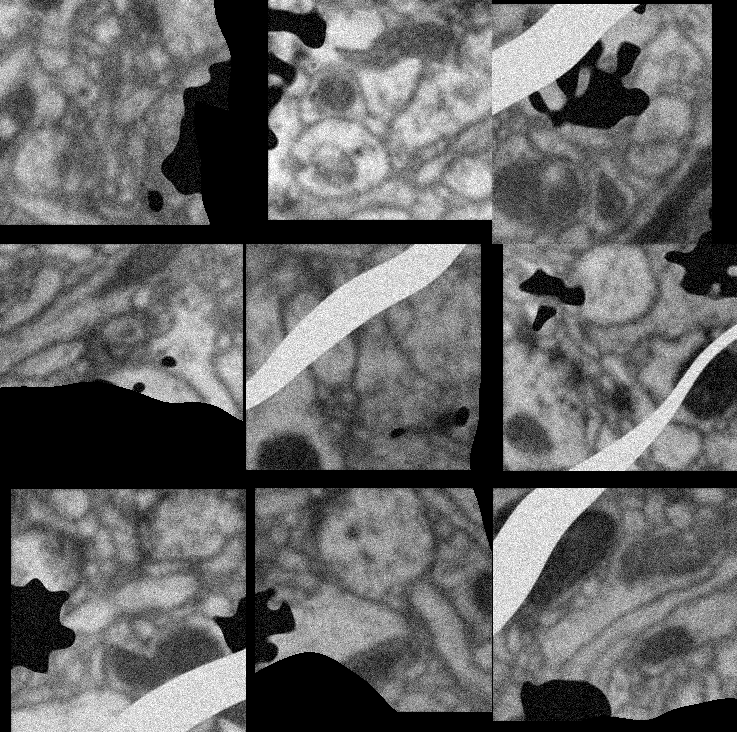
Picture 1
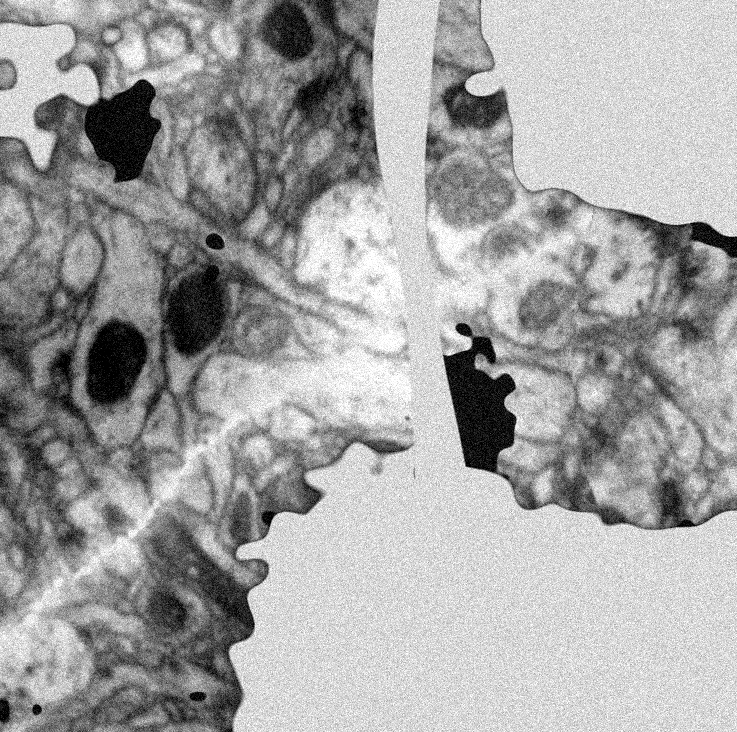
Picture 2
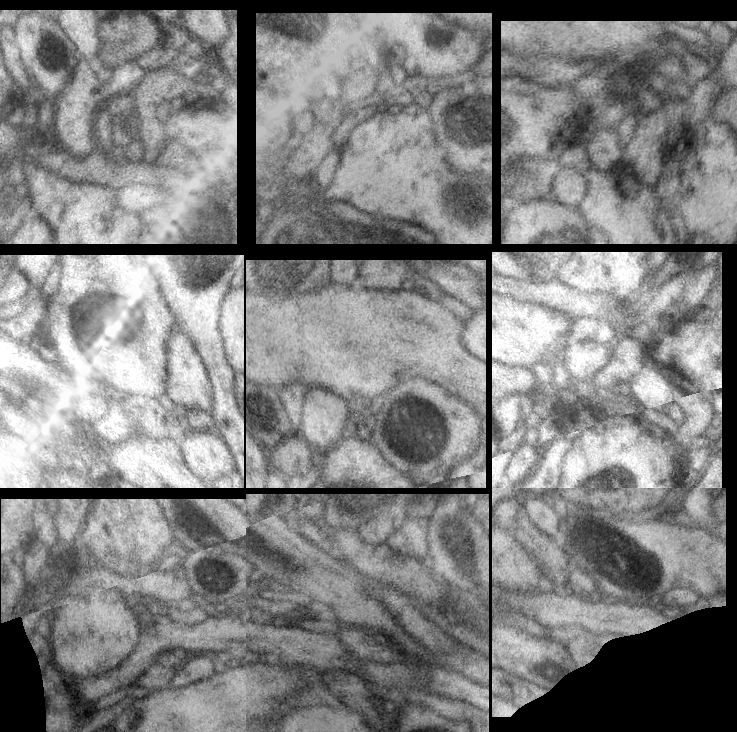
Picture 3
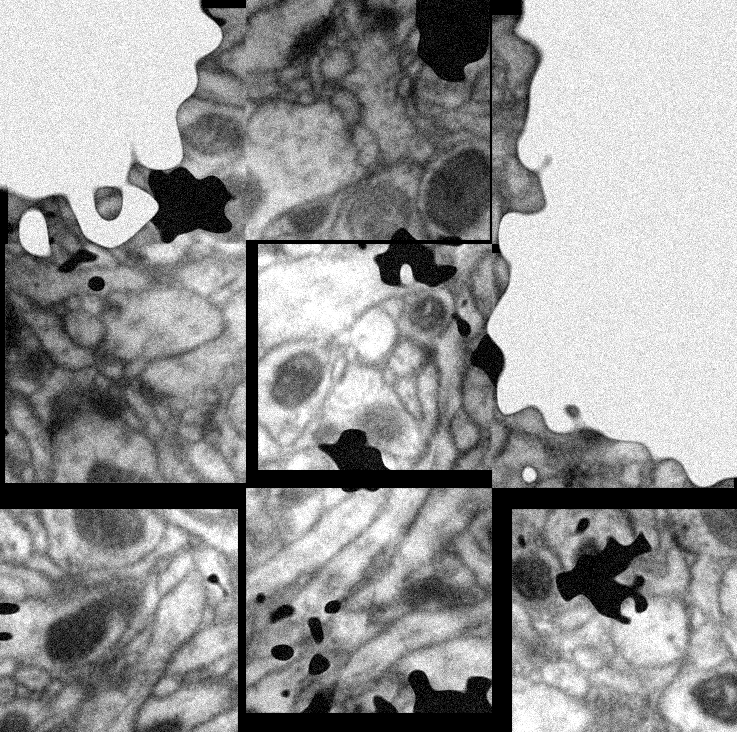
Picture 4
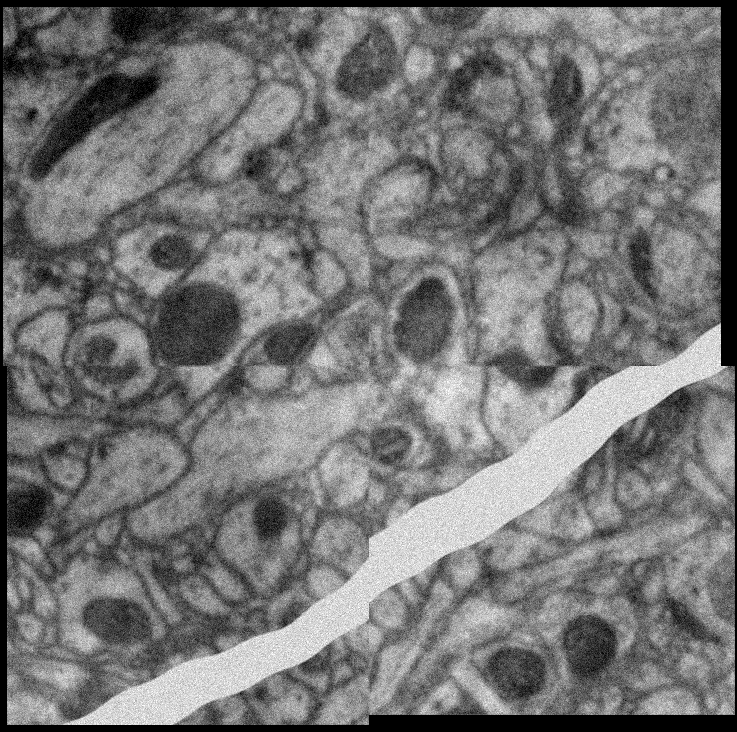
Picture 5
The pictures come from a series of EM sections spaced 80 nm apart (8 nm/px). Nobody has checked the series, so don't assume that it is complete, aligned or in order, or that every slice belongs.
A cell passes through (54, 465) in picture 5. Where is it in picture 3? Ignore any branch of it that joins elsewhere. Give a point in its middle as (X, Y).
(582, 360)

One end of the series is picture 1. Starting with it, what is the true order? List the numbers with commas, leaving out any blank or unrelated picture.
1, 2, 3, 4, 5

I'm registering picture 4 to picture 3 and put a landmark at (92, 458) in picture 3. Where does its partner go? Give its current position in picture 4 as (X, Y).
(593, 459)

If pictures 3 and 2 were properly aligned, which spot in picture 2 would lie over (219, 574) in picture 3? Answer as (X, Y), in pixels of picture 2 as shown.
(176, 612)

